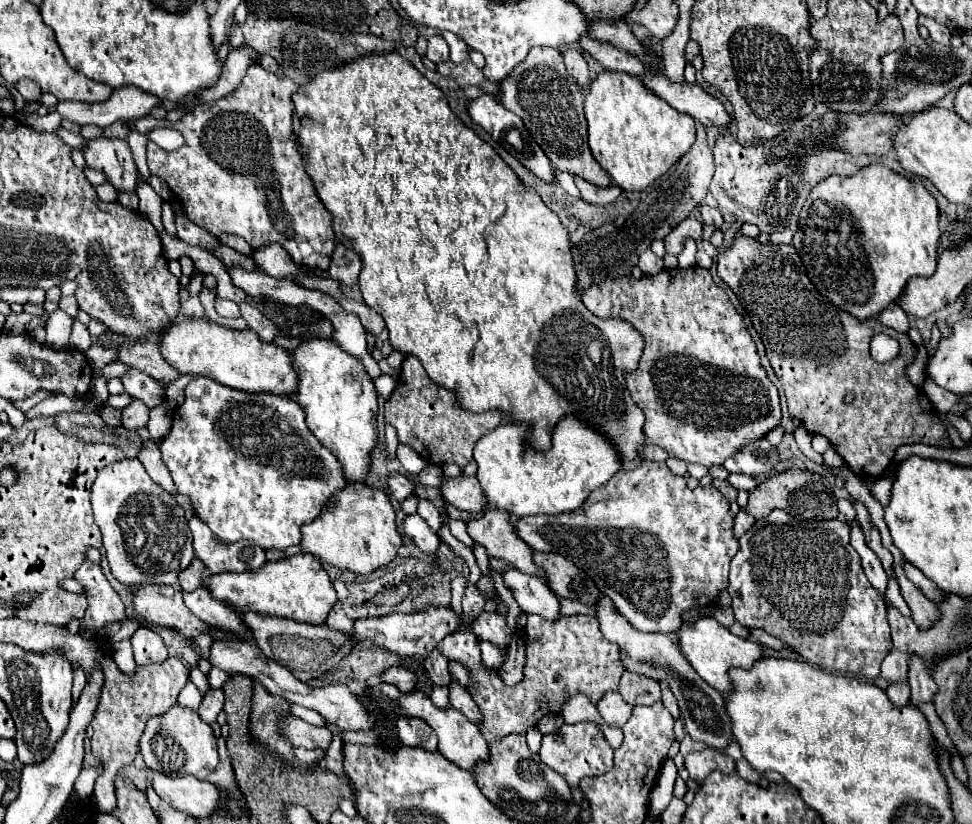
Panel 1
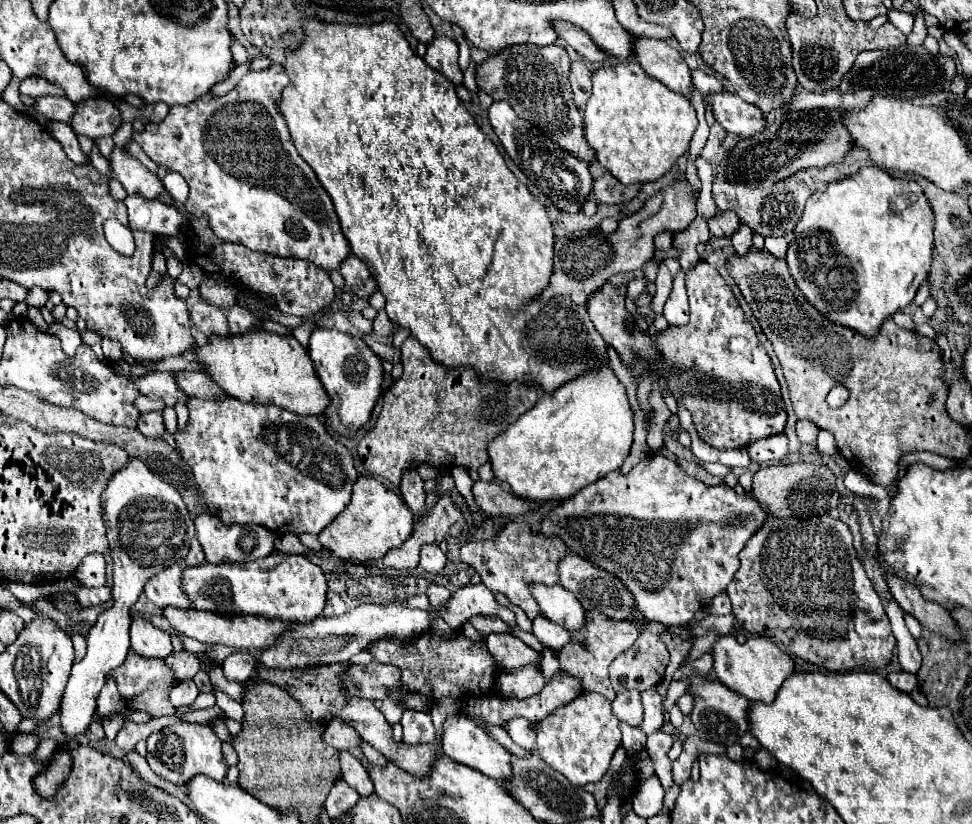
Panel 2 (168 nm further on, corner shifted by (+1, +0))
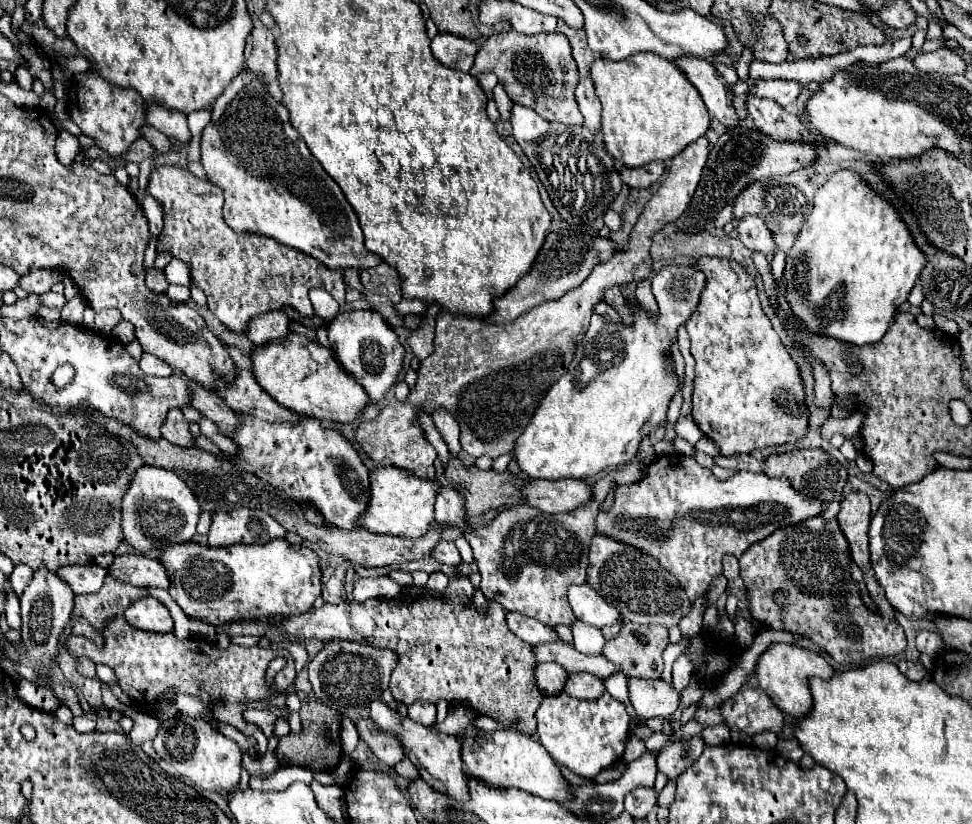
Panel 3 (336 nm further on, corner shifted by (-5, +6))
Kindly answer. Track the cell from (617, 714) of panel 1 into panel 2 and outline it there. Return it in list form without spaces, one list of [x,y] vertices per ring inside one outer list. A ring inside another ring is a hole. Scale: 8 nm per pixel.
[[[624,691],[624,693],[618,693],[616,699],[612,701],[612,709],[614,709],[614,715],[632,725],[632,727],[638,727],[640,725],[640,719],[644,717],[644,709],[642,709],[642,699],[640,699],[640,693],[636,691]]]

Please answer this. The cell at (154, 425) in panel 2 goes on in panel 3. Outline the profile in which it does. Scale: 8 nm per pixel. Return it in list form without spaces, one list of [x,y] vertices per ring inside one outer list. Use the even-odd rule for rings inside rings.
[[[170,409],[166,415],[166,421],[162,425],[162,437],[176,445],[194,445],[194,439],[188,431],[188,421],[184,419],[180,409]]]

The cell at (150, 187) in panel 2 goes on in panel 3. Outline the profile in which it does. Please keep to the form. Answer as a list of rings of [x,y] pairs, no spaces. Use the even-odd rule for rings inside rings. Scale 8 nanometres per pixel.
[[[164,165],[150,173],[148,193],[166,209],[158,251],[170,251],[190,265],[194,285],[208,297],[208,309],[230,331],[244,333],[250,317],[284,305],[292,305],[306,317],[314,315],[308,299],[312,287],[322,287],[338,303],[346,303],[342,271],[332,271],[314,257],[278,245],[274,239],[242,237],[240,233],[234,233],[222,219],[222,191],[216,189],[216,185],[210,185],[210,181],[194,177],[188,169]]]

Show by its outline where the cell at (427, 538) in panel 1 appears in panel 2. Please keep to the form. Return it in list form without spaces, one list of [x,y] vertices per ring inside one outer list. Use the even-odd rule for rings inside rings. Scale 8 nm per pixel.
[[[436,543],[424,545],[420,551],[420,567],[426,573],[438,575],[444,567],[446,567],[446,555],[440,551],[440,547]]]

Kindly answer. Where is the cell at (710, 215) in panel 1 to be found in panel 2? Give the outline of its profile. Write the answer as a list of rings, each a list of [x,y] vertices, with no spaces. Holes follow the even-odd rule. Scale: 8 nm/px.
[[[734,211],[718,213],[716,217],[712,217],[708,221],[708,227],[714,237],[732,237],[736,233],[736,229],[740,227],[740,219]]]

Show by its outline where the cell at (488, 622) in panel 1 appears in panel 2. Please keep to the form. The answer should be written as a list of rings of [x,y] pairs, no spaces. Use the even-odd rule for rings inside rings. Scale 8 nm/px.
[[[492,633],[486,637],[486,645],[488,645],[488,651],[494,655],[496,663],[502,665],[504,669],[518,669],[524,665],[540,667],[542,663],[542,653],[528,647],[512,633],[504,633],[504,635]]]

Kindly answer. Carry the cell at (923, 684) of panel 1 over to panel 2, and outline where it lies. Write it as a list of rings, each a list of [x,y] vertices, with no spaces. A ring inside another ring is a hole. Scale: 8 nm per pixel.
[[[882,601],[882,605],[886,609],[886,615],[890,619],[894,637],[898,641],[898,659],[900,659],[902,669],[910,671],[910,673],[918,673],[918,669],[922,665],[922,655],[920,655],[918,645],[912,639],[908,627],[904,623],[904,615],[900,611],[900,605],[896,601]]]

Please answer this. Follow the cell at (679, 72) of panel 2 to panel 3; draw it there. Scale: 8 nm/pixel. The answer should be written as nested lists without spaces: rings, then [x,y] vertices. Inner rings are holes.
[[[680,57],[674,63],[686,75],[686,79],[698,89],[712,117],[716,117],[726,127],[738,125],[738,115],[734,113],[734,107],[732,107],[730,89],[726,81],[716,73],[716,69],[706,59]]]

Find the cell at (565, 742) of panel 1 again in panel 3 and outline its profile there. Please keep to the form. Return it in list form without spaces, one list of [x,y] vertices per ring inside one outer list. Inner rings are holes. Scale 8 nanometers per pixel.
[[[608,691],[592,701],[578,701],[566,693],[546,695],[536,711],[538,739],[548,749],[550,757],[568,767],[580,777],[592,779],[602,769],[612,767],[624,753],[630,729],[626,705],[614,699]]]

